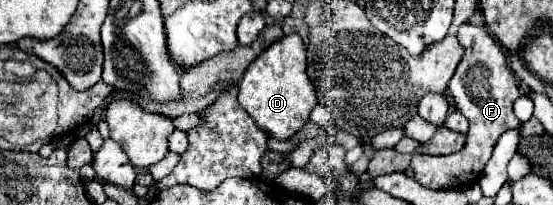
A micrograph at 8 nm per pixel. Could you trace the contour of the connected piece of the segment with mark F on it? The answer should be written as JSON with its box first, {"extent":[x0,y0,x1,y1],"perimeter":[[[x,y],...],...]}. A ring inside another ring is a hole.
{"extent":[411,23,519,189],"perimeter":[[[463,23],[459,29],[459,43],[463,45],[465,55],[449,81],[449,89],[457,111],[469,119],[467,143],[461,151],[447,157],[415,155],[411,159],[413,177],[427,189],[457,189],[459,185],[475,183],[489,163],[497,139],[507,129],[519,127],[519,119],[513,115],[513,103],[519,97],[519,89],[507,63],[507,51],[487,33],[485,27],[473,23]]]}

